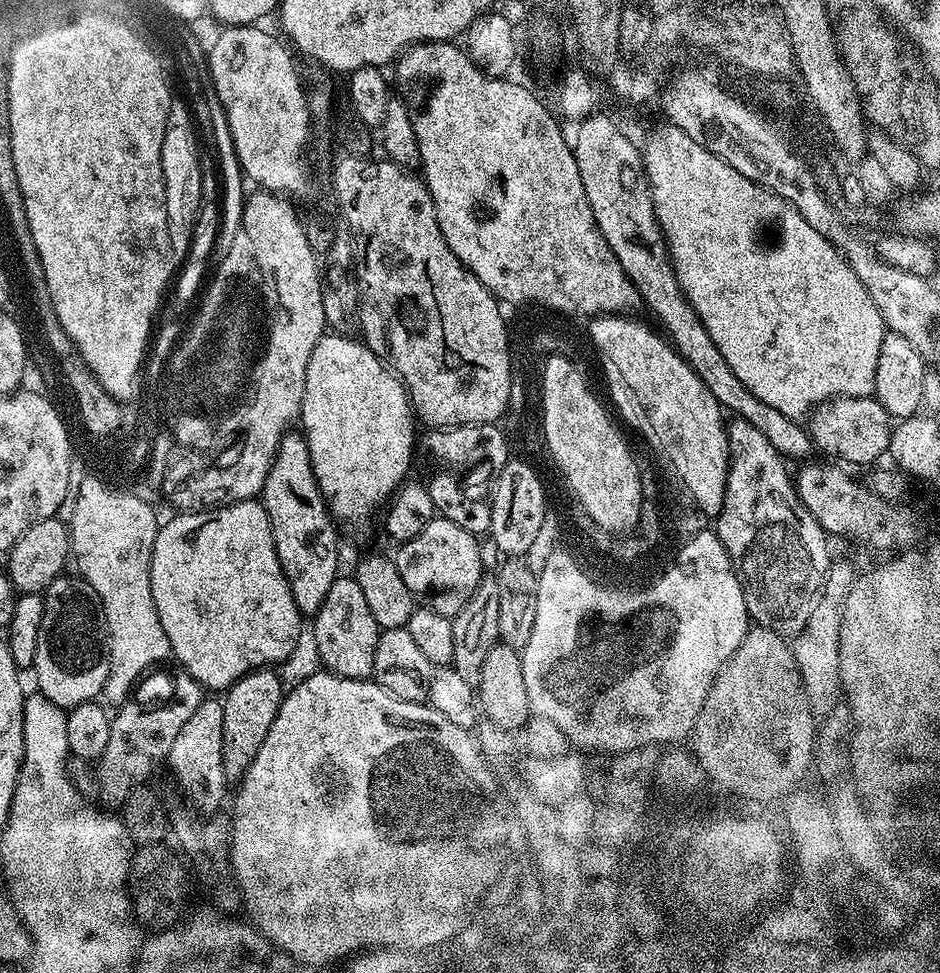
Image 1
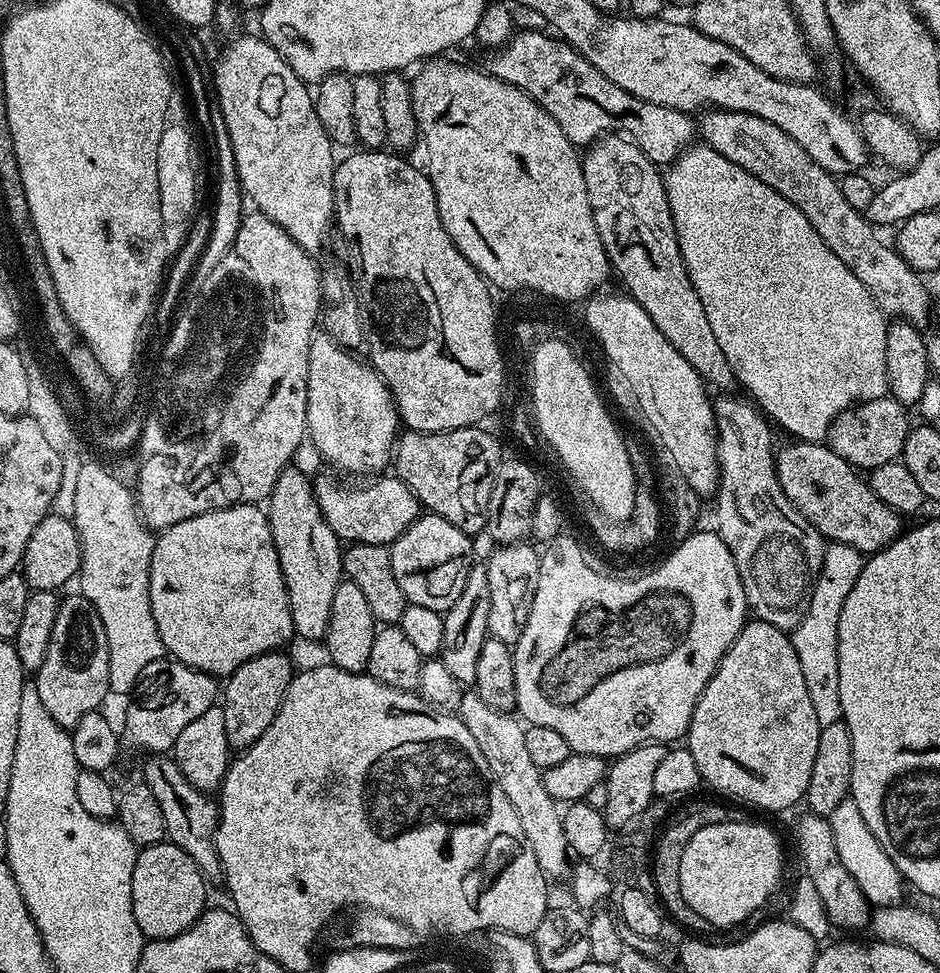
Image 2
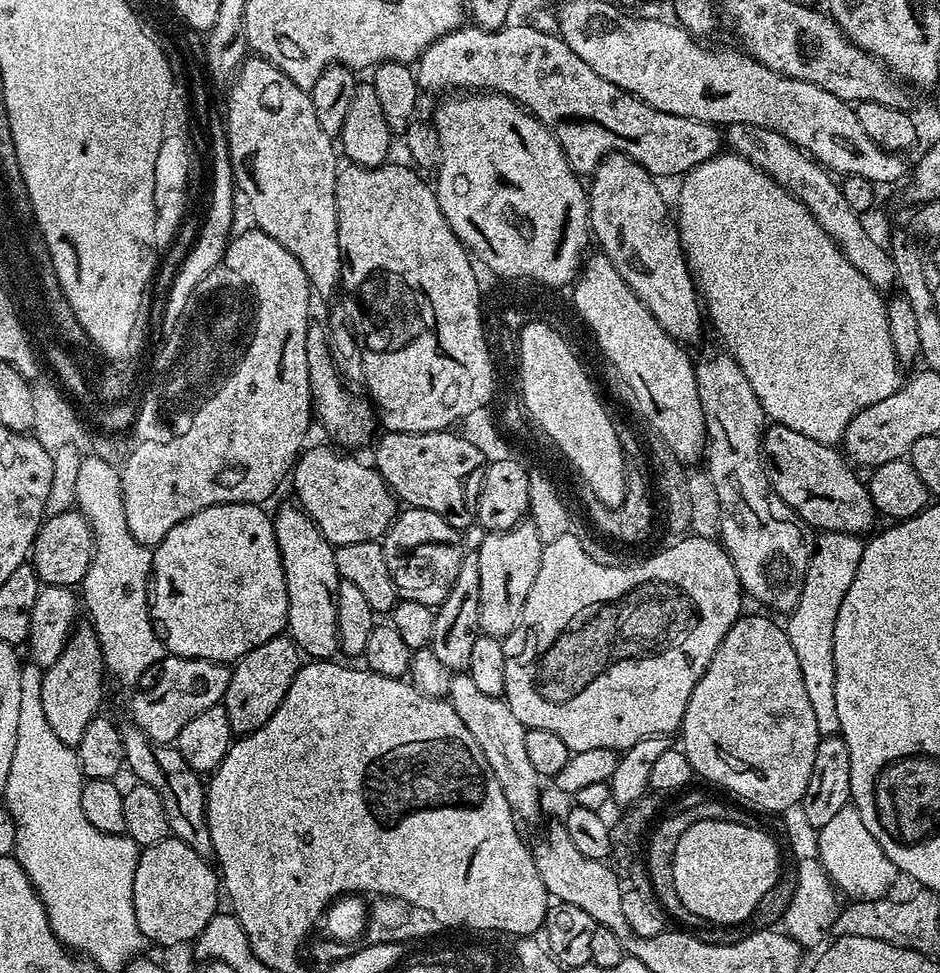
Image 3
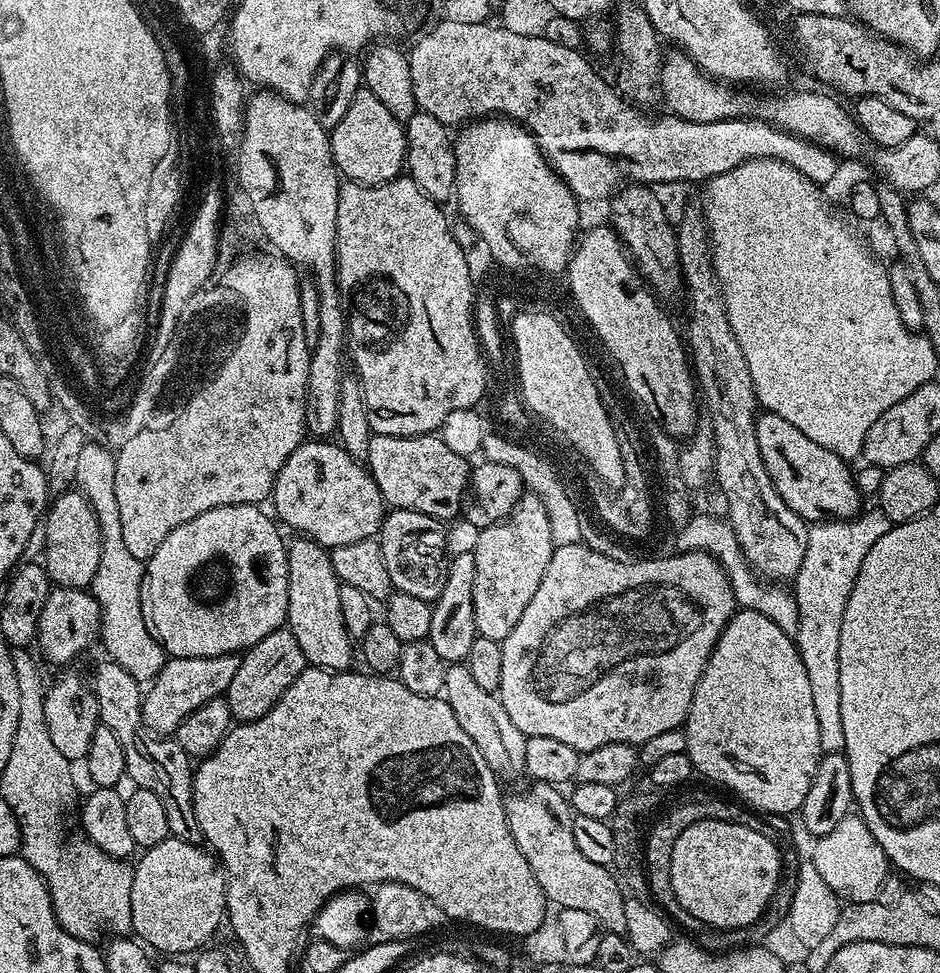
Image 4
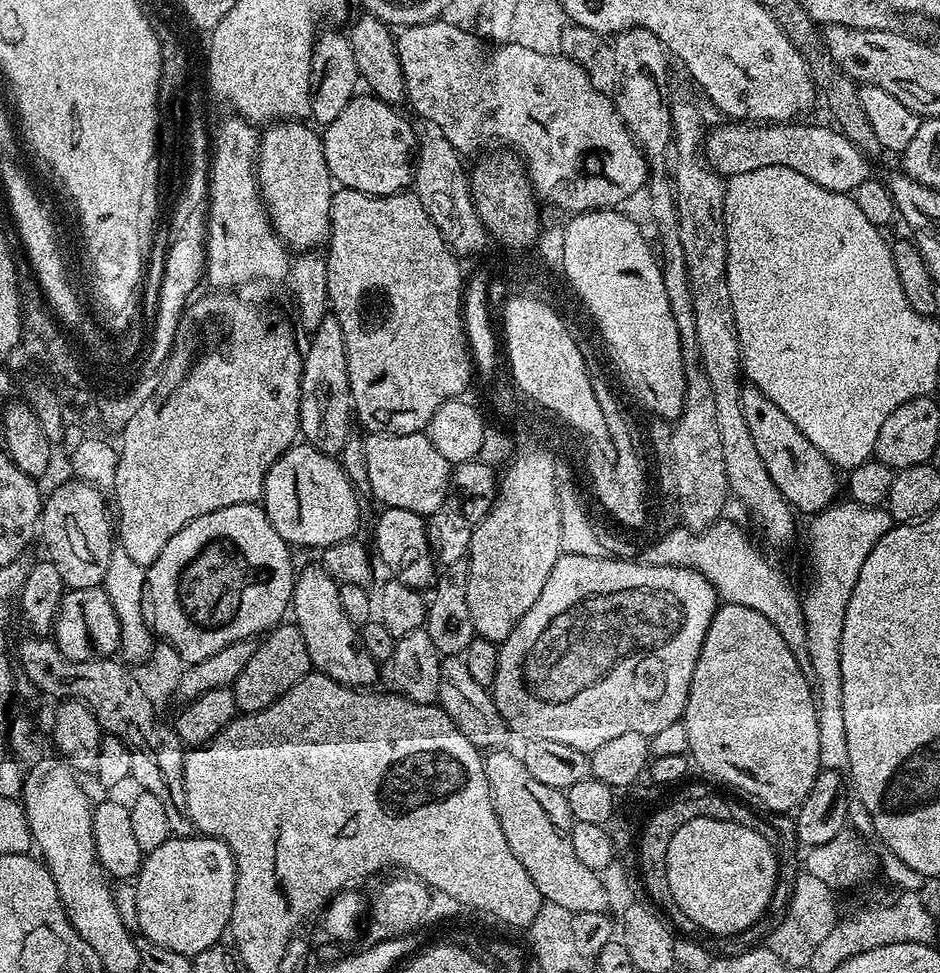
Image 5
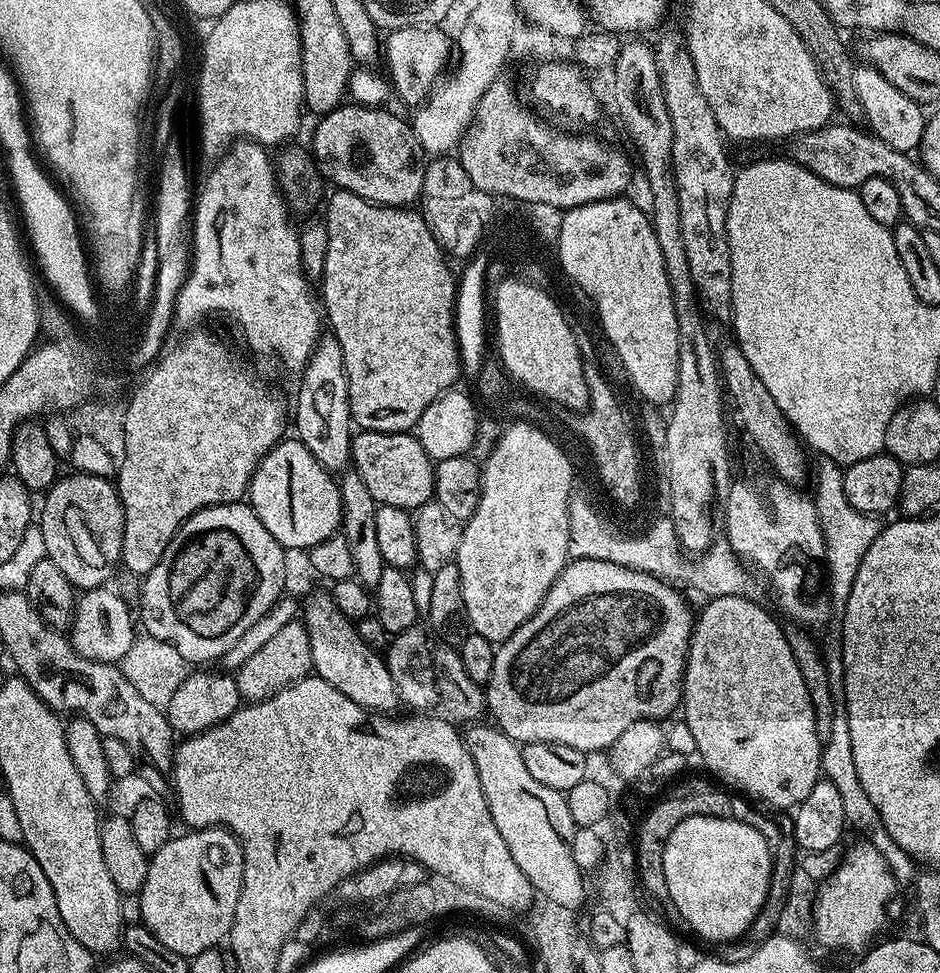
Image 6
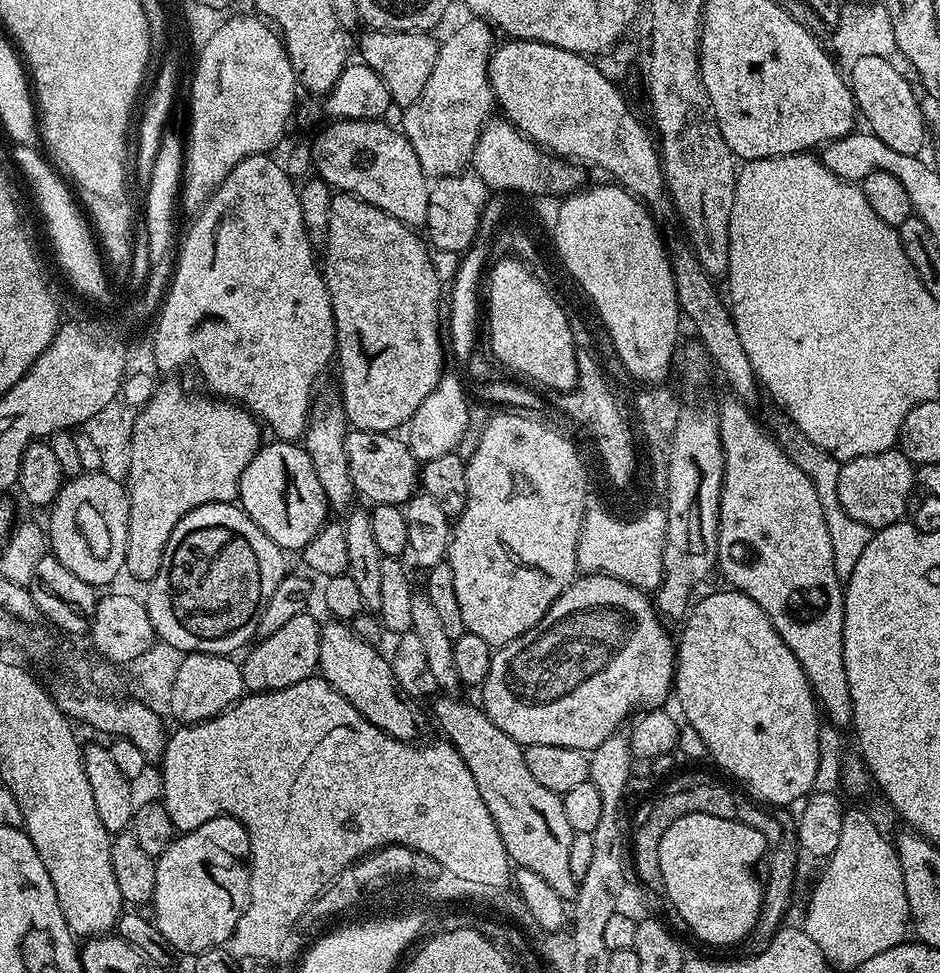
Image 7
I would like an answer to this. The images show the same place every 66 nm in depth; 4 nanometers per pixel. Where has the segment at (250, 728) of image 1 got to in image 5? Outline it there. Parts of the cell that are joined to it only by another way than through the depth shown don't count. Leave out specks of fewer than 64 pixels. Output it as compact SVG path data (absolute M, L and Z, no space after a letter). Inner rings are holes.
M281 622L257 643L250 662L246 662L242 674L238 674L236 681L230 685L236 707L244 714L260 712L278 698L282 698L286 690L293 688L303 676L312 671L310 654L306 650L306 638L302 638L295 623Z

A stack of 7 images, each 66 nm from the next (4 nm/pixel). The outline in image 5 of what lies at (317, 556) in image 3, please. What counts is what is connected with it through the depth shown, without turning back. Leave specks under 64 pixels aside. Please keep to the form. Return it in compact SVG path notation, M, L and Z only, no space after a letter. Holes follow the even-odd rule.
M322 566L308 568L295 577L292 585L290 616L296 628L306 638L306 650L310 654L313 669L347 688L367 689L376 680L378 661L366 654L360 643L357 625L342 614L342 601L338 598L340 584Z

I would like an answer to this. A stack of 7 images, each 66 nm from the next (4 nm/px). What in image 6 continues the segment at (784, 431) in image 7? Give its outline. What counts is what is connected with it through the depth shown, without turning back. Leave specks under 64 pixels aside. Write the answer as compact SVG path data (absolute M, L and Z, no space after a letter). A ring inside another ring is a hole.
M817 455L811 461L810 476L813 481L816 479L814 499L824 539L826 592L833 605L843 606L848 601L848 595L854 586L858 566L862 562L866 550L870 550L870 542L874 542L874 538L878 538L882 524L877 517L854 510L854 506L850 506L844 489L844 468L838 462Z

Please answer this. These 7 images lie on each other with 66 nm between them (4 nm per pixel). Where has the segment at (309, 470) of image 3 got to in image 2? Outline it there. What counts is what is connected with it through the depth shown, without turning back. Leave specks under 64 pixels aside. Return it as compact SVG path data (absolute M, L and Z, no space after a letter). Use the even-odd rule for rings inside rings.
M324 474L313 479L313 488L324 520L341 541L387 547L421 515L420 501L397 476L386 474L368 483L368 486L350 486Z

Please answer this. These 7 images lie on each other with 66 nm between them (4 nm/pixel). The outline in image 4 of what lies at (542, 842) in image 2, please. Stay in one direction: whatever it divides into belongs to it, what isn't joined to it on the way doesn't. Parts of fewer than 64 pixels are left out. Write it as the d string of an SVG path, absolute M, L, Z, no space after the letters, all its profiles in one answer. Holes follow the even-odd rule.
M467 663L448 664L445 670L445 682L442 698L454 710L454 718L458 718L458 726L470 734L470 742L478 746L482 758L490 766L497 780L507 782L523 777L526 773L526 742L528 737L514 726L510 714L506 714L506 706L502 706L499 695L490 690L482 690L478 682L470 674Z

